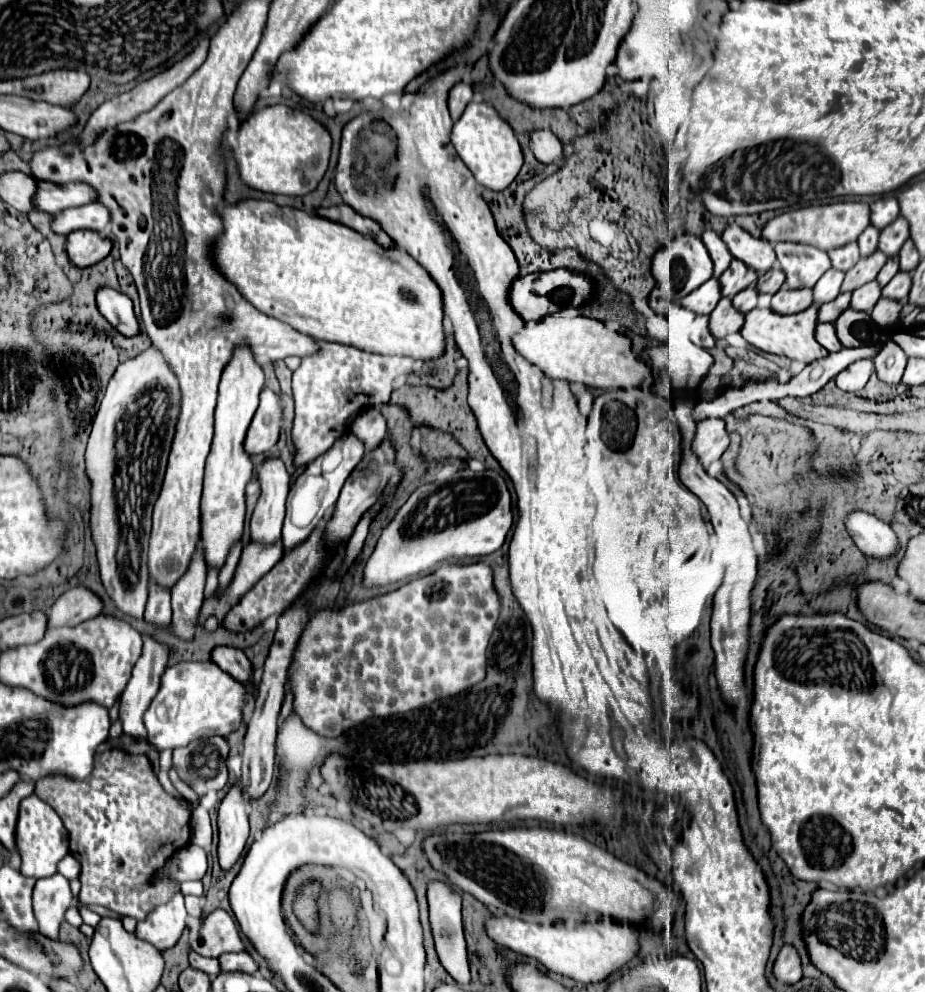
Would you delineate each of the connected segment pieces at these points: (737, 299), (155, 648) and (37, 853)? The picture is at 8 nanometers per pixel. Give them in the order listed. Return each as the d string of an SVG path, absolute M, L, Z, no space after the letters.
M753 282L751 286L747 286L745 290L741 290L739 294L733 296L733 306L735 306L735 310L739 310L741 314L747 314L747 312L751 312L751 310L757 306L757 298L759 298L757 282Z
M143 634L143 652L139 662L133 668L133 676L121 696L121 722L123 722L123 732L131 734L135 738L145 738L145 726L143 726L143 714L147 710L147 706L151 704L151 698L157 694L159 686L161 686L161 676L163 670L167 668L167 660L169 660L169 646L161 644L157 640L153 640L149 634Z
M35 794L21 800L15 836L17 836L15 846L21 856L19 872L23 876L31 876L31 878L53 876L57 872L57 862L69 852L69 834L61 822L61 818L57 816L57 812L49 804L45 804Z

